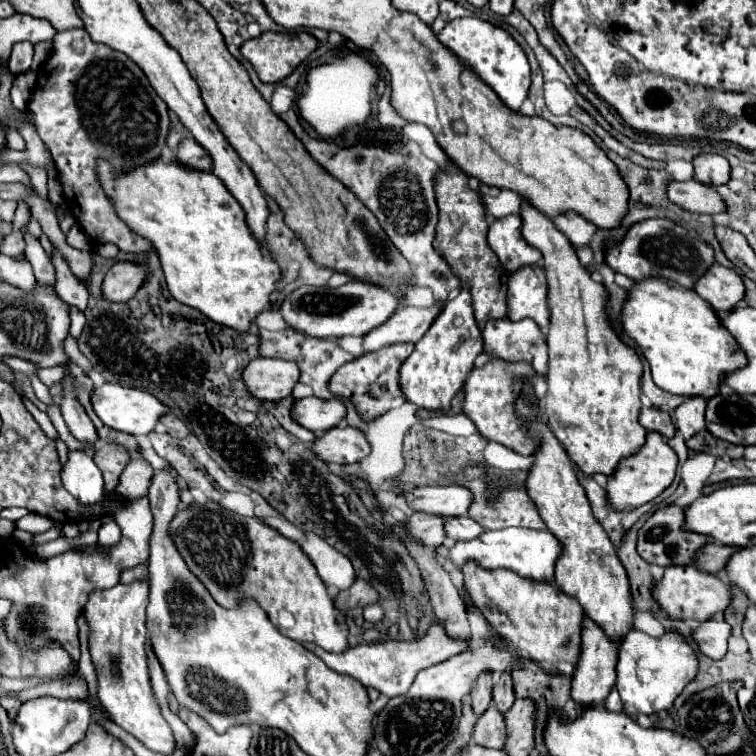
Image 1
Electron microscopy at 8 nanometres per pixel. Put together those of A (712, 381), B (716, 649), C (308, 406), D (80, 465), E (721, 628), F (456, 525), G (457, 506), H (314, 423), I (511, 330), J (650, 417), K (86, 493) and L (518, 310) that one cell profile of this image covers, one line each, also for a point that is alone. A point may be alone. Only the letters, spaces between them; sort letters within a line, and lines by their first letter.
A
B E
C H
D K
F
G
I
J
L

